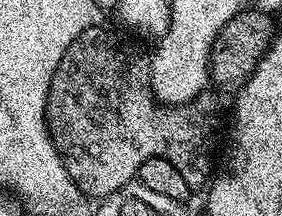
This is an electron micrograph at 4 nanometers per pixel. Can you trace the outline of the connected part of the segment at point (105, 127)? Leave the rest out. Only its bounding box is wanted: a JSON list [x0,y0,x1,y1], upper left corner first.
[44,27,220,199]

